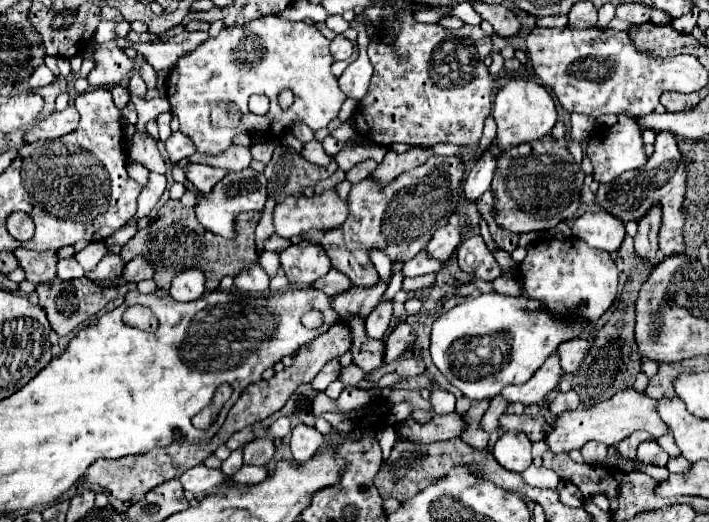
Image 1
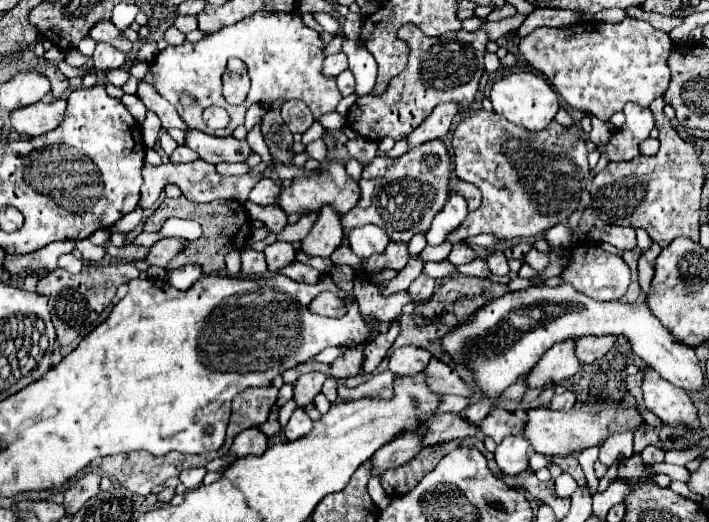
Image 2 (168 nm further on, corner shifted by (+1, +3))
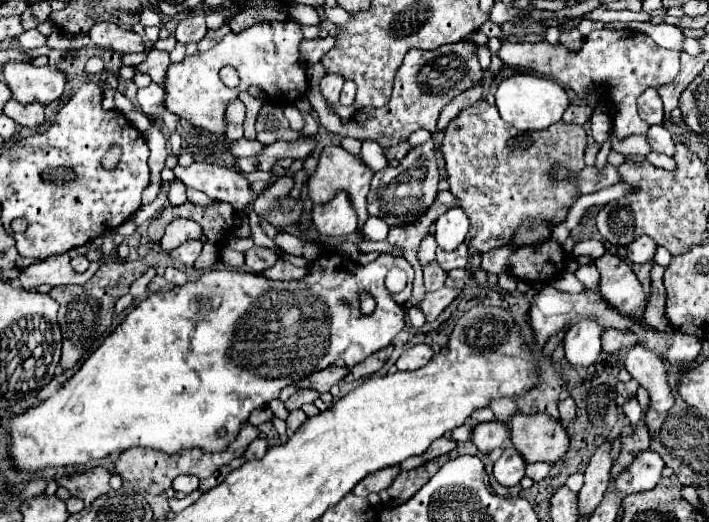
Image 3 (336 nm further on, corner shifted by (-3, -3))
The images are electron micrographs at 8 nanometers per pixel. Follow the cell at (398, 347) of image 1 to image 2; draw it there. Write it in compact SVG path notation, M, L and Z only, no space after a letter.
M391 323L389 329L385 333L379 333L369 345L367 349L363 349L365 353L365 363L363 363L363 371L365 373L371 373L379 367L379 363L383 361L383 357L387 355L389 347L393 345L393 341L397 339L399 335L399 323Z

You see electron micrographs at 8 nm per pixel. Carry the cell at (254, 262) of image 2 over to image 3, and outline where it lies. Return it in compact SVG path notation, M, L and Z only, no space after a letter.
M251 247L245 253L245 267L253 273L261 273L263 269L269 269L279 259L279 253L269 247Z

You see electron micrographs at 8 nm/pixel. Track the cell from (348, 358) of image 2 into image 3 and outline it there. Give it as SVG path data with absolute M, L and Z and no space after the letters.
M331 365L331 367L323 369L323 371L317 371L317 373L309 375L307 379L301 379L301 381L297 383L297 387L299 387L299 389L315 389L315 391L319 391L319 393L325 393L325 391L329 391L333 385L337 385L345 375L347 375L347 367L343 369L343 367Z

